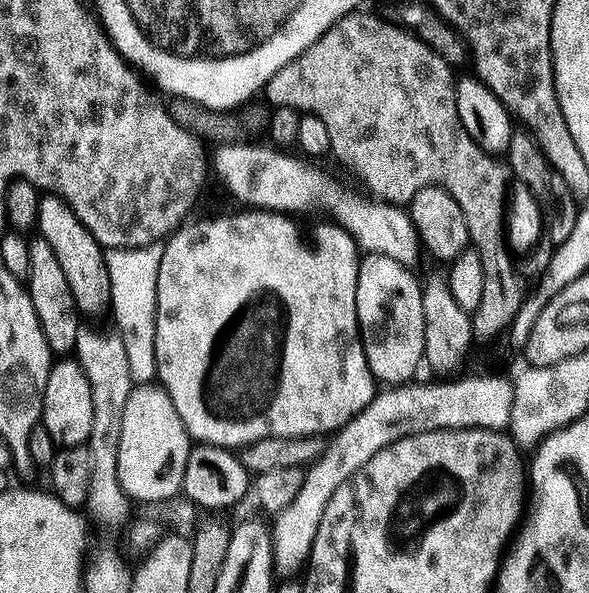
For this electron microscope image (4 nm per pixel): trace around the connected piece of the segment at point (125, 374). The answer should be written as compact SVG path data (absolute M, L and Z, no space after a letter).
M86 326L79 332L74 356L87 377L94 412L91 436L86 445L94 462L86 512L94 524L96 522L102 526L122 526L126 523L126 526L131 521L134 506L122 490L121 480L118 478L118 447L121 446L126 402L129 401L134 385L125 344L118 334L102 334Z

